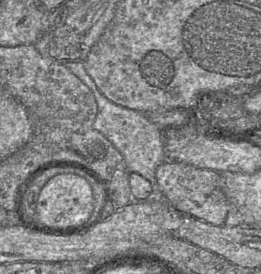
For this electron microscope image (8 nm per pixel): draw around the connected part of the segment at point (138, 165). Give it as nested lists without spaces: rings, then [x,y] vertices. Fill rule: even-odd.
[[[67,62],[63,65],[77,76],[93,93],[97,103],[97,114],[93,127],[104,135],[121,153],[127,172],[137,173],[155,184],[156,170],[165,161],[163,129],[149,121],[145,114],[117,105],[106,98],[86,72],[84,62]]]

